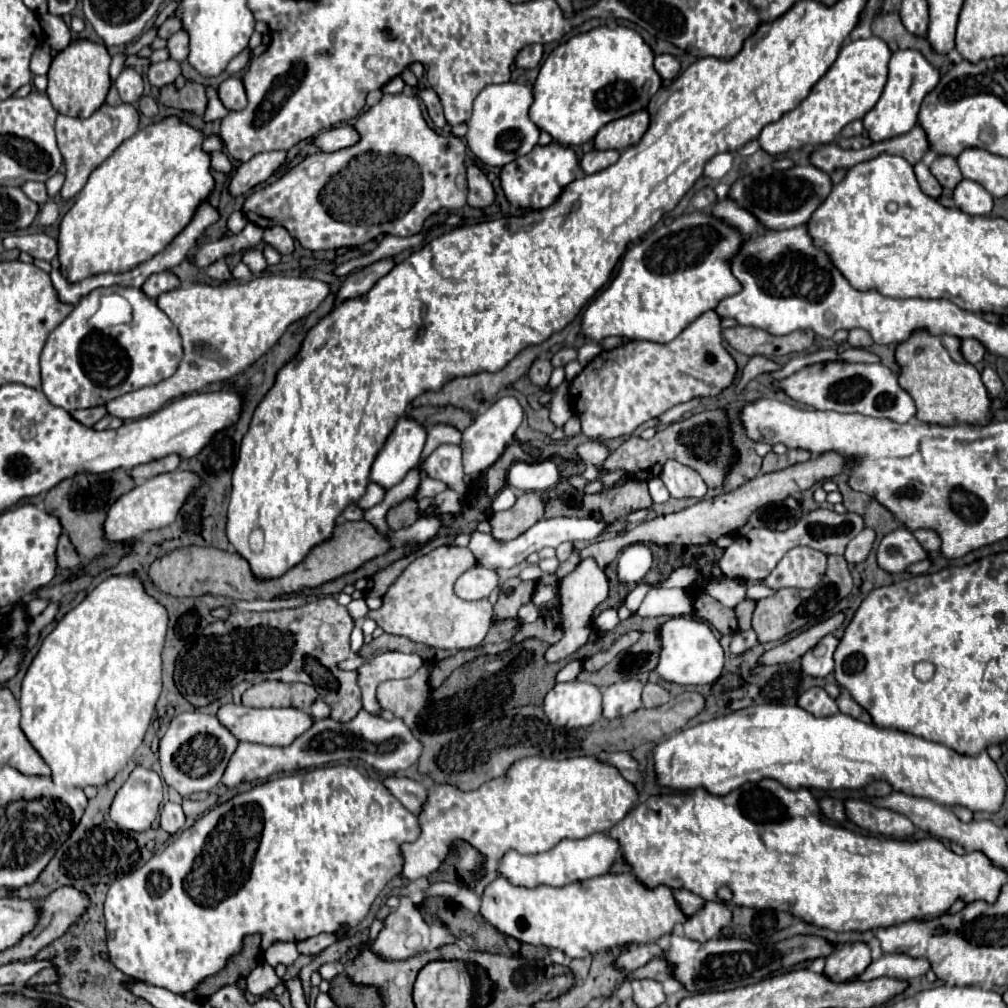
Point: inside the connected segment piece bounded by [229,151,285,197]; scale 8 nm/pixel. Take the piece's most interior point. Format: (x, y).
(257, 169)

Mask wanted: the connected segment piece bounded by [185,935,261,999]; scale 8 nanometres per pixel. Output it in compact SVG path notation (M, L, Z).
M249 935L243 941L243 951L233 955L231 961L227 963L229 967L225 967L221 973L205 979L193 993L187 993L185 997L189 999L201 999L201 997L209 997L213 995L217 989L235 983L241 975L247 977L251 973L251 969L259 963L261 953L259 953L259 935Z

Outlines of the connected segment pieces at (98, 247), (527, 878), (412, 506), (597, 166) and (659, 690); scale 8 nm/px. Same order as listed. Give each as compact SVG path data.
M177 117L151 123L131 139L123 141L115 153L91 173L73 207L59 223L57 259L61 263L61 273L65 273L69 281L81 281L99 273L125 273L163 251L187 227L199 203L213 191L211 155L201 149L201 143L203 135Z
M595 833L585 839L563 839L559 845L555 845L545 853L521 855L517 851L509 851L497 861L497 873L519 887L537 887L537 885L565 887L569 883L607 873L617 857L617 851L619 851L617 841L613 841L603 833Z
M407 499L403 503L399 503L397 507L393 507L389 513L387 513L387 523L391 529L403 529L403 527L409 527L415 523L417 519L417 501L413 499Z
M593 149L589 153L583 155L581 159L581 169L591 175L591 173L597 173L601 169L607 169L609 165L613 165L615 161L619 159L619 151L615 149L609 149L609 151L599 151L599 149Z
M647 683L643 687L643 695L641 695L641 701L643 701L643 707L659 707L659 705L665 705L667 701L671 699L669 691L665 691L663 687L655 685L655 683Z

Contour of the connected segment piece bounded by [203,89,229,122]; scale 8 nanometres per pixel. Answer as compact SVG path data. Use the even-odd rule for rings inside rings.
M207 89L207 97L209 97L209 105L207 105L207 109L203 115L204 121L211 122L220 120L229 113L223 107L223 103L219 101L219 97L217 97L217 89Z

